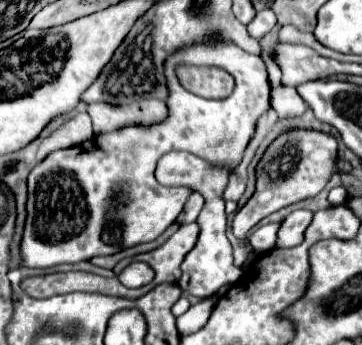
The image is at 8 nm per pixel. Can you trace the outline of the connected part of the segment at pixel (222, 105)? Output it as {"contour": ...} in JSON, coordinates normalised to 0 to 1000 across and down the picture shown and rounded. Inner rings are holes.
{"contour":[[[552,128],[530,133],[514,151],[475,157],[459,186],[459,226],[464,226],[464,342],[420,371],[354,365],[304,388],[260,394],[249,412],[232,412],[204,429],[155,435],[122,470],[110,470],[77,510],[77,638],[61,690],[61,742],[66,771],[83,777],[138,777],[160,765],[210,765],[227,754],[249,754],[260,742],[298,742],[320,736],[343,719],[420,701],[431,696],[503,614],[519,568],[530,562],[514,539],[448,539],[431,510],[431,470],[470,435],[514,435],[552,458],[569,458],[591,475],[624,475],[630,493],[646,487],[702,388],[707,348],[740,319],[746,307],[746,238],[735,220],[735,197],[718,162],[696,162],[663,145],[646,128]],[[519,174],[564,174],[564,191],[619,197],[646,226],[646,267],[635,284],[619,290],[569,290],[552,284],[514,255],[486,226],[486,191],[519,186]]]}

